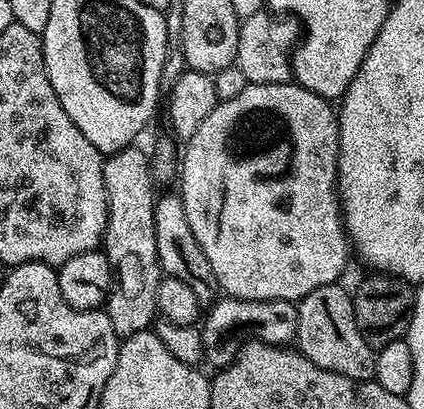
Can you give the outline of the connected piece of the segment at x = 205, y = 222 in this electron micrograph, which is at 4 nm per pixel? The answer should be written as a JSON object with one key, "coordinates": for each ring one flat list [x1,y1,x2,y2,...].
{"coordinates":[[294,81,277,85,248,83,245,89,241,89,239,96,216,105,213,113,209,113,209,117,201,121,197,133,193,133,193,137,186,140,185,147,187,152,184,153,183,159,181,155,181,174,177,179,177,184,179,183,177,191,185,205,185,217,189,217,189,229,193,229,197,245,201,245,201,253,209,257,209,265,213,268,218,290,224,296,249,301,295,303,313,293,313,289,321,289,321,285,339,283,342,280,347,262,353,259,353,248,343,222,341,204,336,195,339,177,339,117,336,108,328,100]]}

